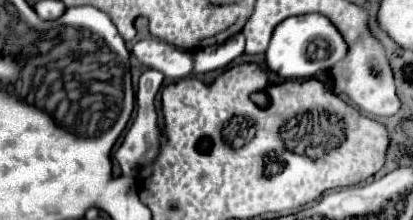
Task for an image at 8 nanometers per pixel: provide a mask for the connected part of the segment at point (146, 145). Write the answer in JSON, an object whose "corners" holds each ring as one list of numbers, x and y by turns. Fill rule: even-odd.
{"corners":[[144,71,142,77,140,77,140,83,138,83,138,93,136,93,136,101,138,101,138,115,132,123,132,127,128,129,122,145,116,149,114,157,116,161,120,163,120,169,122,169,122,175,128,175,128,177,136,177,136,169,142,167,142,165,148,165,156,159,158,155,158,135,160,135,160,129,158,129,158,115,154,111,154,97,158,93,158,89,162,87,162,81,164,81,164,75,160,71]]}

